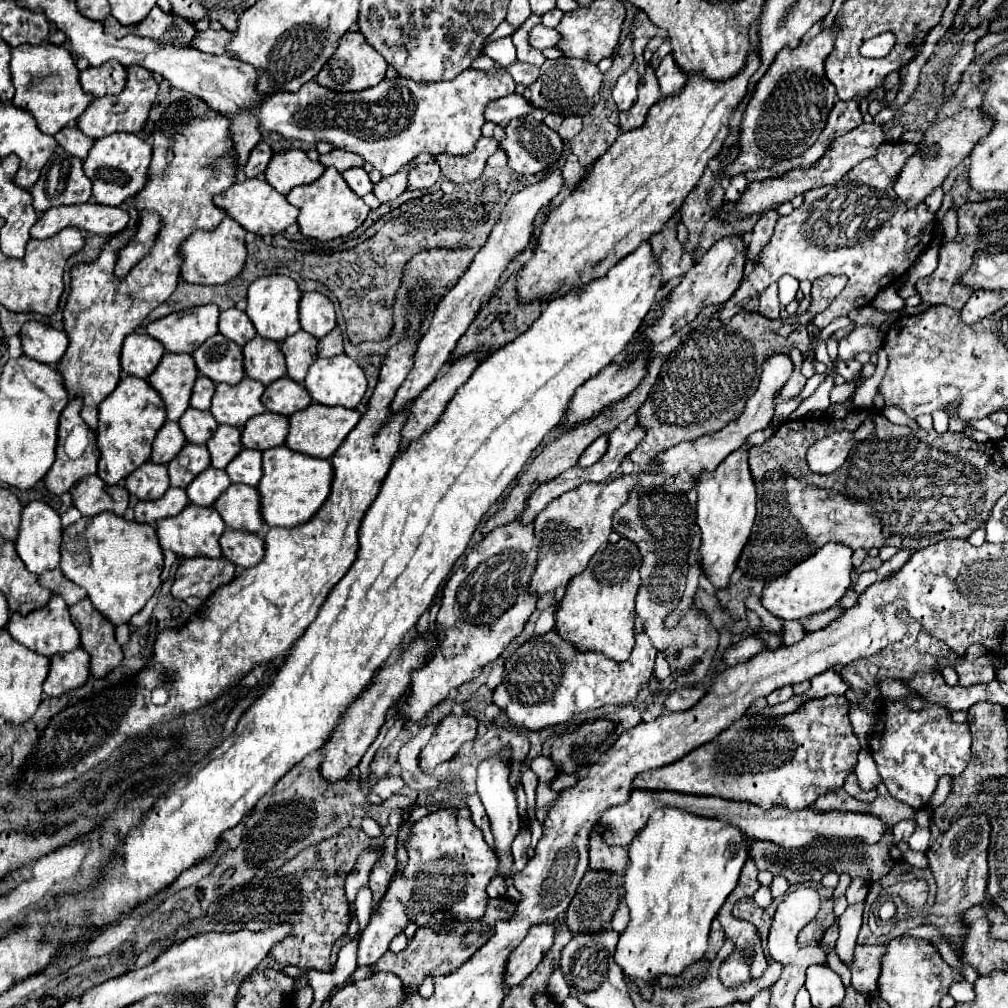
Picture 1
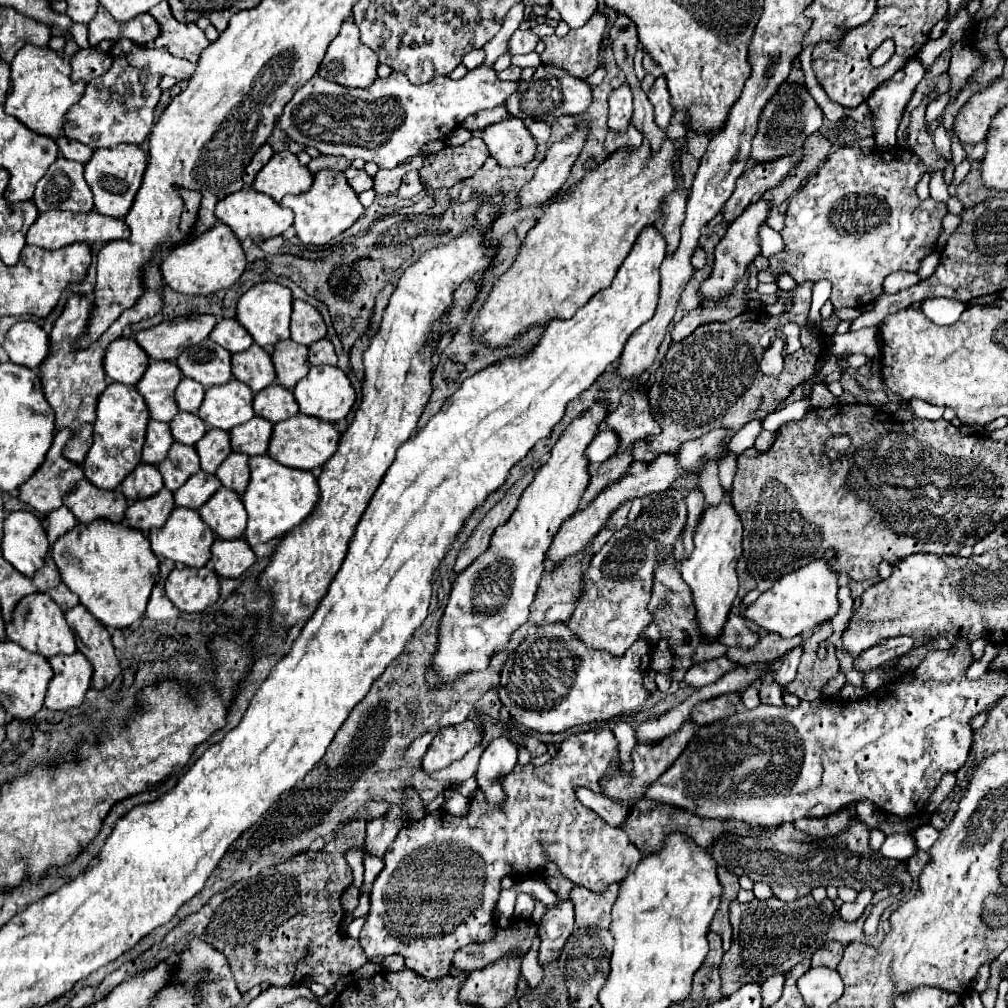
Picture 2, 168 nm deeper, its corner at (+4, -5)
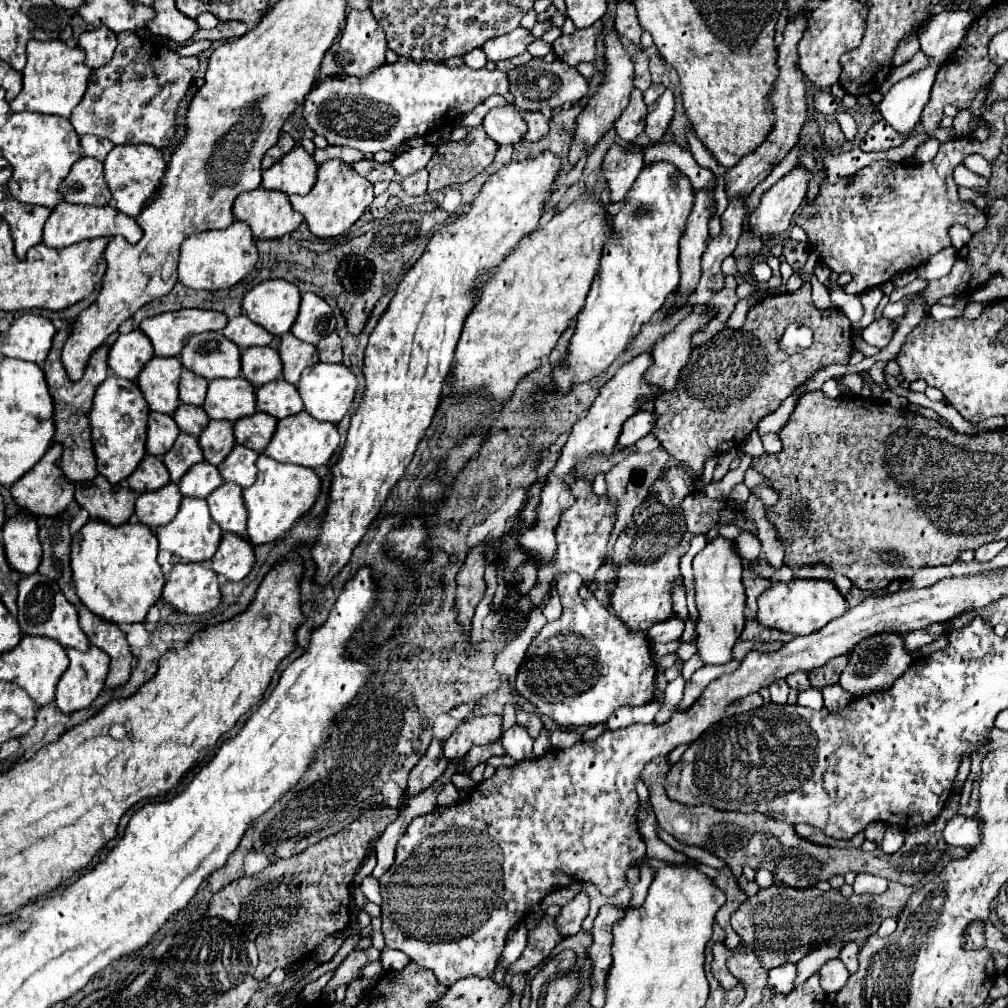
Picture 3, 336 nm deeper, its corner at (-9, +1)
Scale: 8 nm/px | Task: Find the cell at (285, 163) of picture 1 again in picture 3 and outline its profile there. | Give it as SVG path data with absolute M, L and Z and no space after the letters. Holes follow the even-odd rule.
M296 145L286 157L262 173L262 187L284 191L286 195L306 195L316 181L318 165L314 159Z

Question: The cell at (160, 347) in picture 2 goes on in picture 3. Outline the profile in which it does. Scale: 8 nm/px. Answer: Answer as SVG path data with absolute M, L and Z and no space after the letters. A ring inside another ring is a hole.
M180 309L148 317L140 323L140 331L152 341L154 353L162 357L176 357L182 345L196 333L220 331L228 323L228 317L218 311L204 309Z

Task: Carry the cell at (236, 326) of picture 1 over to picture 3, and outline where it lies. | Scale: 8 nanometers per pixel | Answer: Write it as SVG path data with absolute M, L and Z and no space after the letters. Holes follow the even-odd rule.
M238 315L234 319L228 321L228 325L222 329L222 333L234 341L242 351L248 349L248 347L264 347L264 345L270 345L274 335L268 333L264 327L252 323L248 317L244 315Z

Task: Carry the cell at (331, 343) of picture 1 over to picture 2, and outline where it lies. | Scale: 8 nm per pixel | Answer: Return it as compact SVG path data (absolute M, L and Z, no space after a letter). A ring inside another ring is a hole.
M325 337L309 347L309 363L311 365L337 365L337 355L333 343Z

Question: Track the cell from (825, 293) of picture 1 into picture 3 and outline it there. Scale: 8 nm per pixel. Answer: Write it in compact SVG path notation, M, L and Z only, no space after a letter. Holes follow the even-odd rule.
M810 285L796 293L768 295L748 311L740 331L726 327L706 345L694 347L674 389L660 393L654 401L658 421L652 433L668 455L702 475L708 457L740 447L756 423L774 413L800 383L826 365L846 365L850 355L852 327L848 317L840 309L816 309L810 299ZM786 323L802 323L812 329L814 341L806 351L794 355L780 351L778 341Z

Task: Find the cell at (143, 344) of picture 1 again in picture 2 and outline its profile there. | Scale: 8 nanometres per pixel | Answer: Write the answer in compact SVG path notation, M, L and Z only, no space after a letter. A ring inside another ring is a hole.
M121 337L109 345L103 365L109 379L127 385L137 385L143 373L147 371L149 357L141 351L135 339Z

